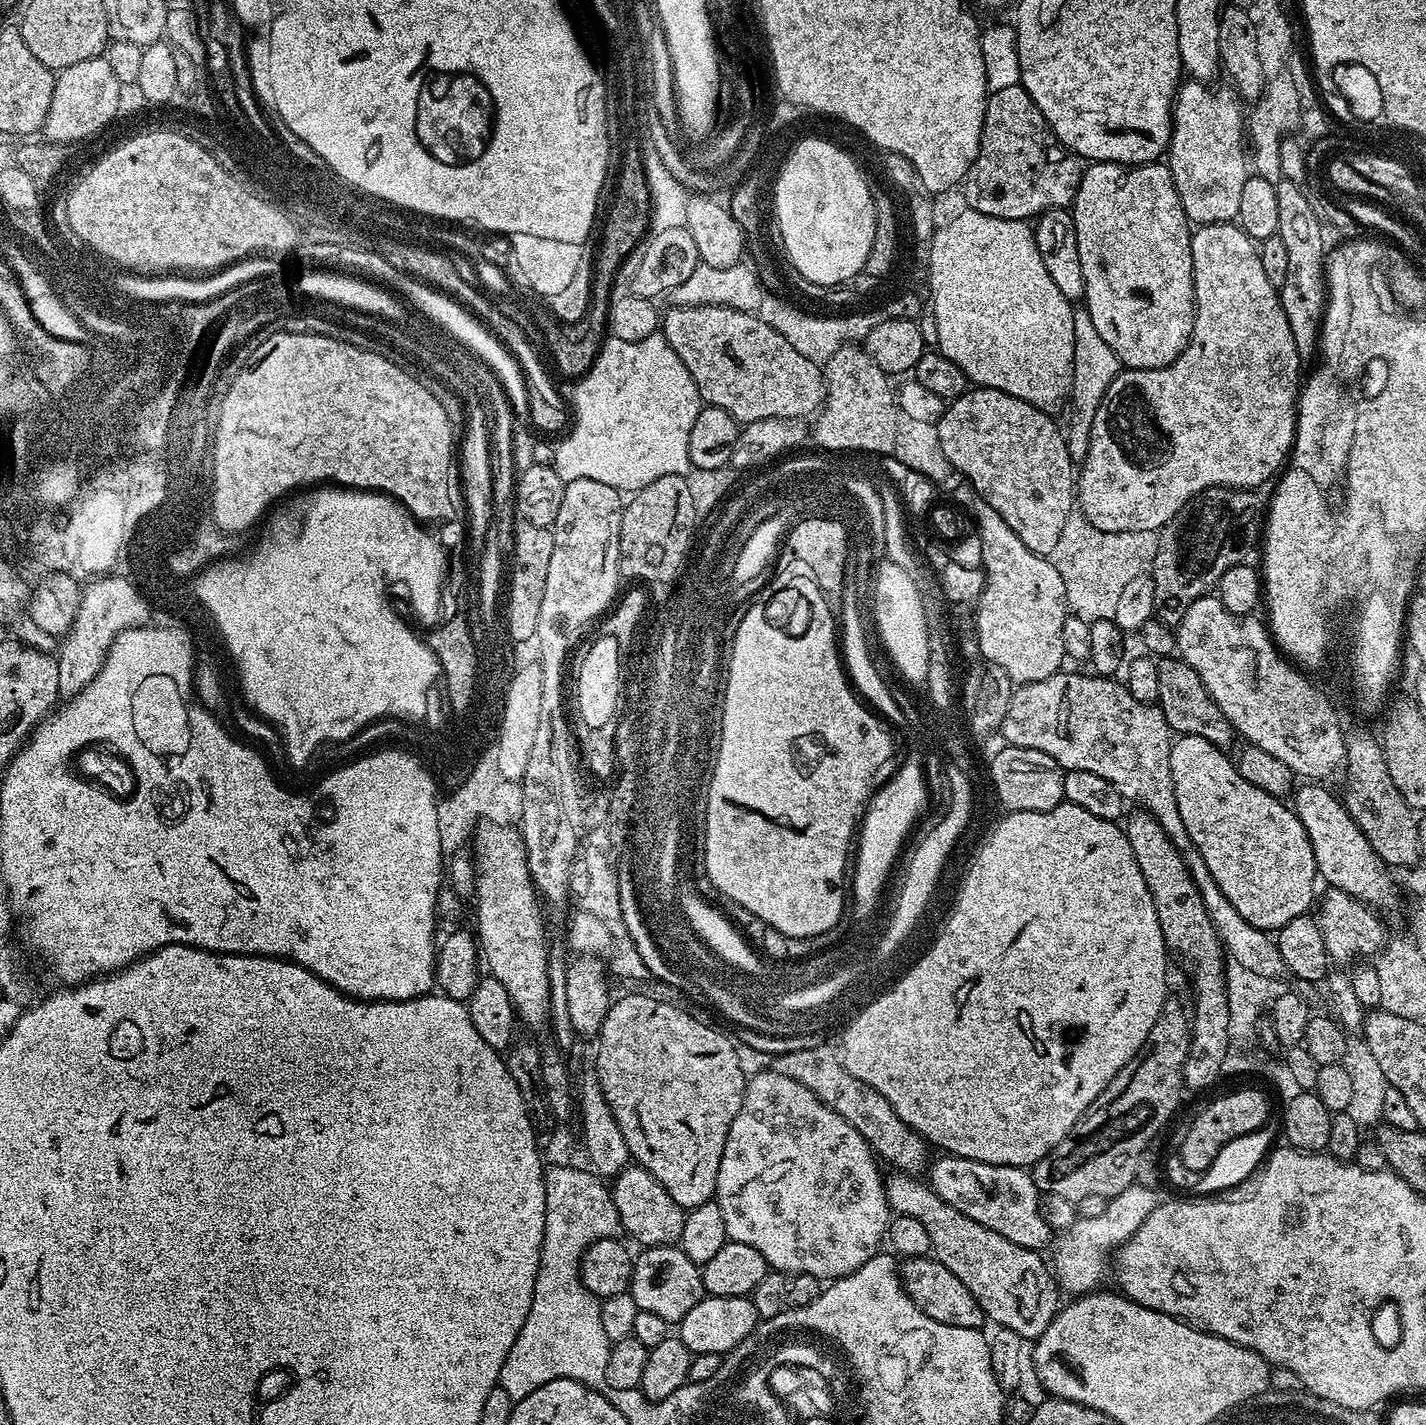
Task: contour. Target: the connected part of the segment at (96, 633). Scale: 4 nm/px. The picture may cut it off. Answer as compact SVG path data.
M99 577L89 584L83 589L74 622L57 655L59 692L66 700L77 696L97 676L118 633L144 624L143 606L136 604L134 587L124 577Z

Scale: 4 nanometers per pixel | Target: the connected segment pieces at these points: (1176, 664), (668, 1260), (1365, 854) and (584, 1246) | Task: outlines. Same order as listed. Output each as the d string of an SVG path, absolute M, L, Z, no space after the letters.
M1161 659L1158 663L1158 707L1166 718L1166 722L1172 727L1173 733L1180 736L1201 736L1206 742L1217 744L1225 750L1231 749L1234 729L1228 721L1226 714L1210 698L1206 686L1202 686L1202 678L1194 674L1194 670L1184 660Z
M667 1244L657 1248L644 1248L641 1256L635 1257L632 1266L630 1291L641 1312L658 1314L669 1326L679 1325L682 1318L704 1299L704 1278L701 1265L690 1262L678 1246Z
M1304 782L1294 792L1294 811L1310 838L1319 879L1323 883L1325 880L1328 888L1342 890L1373 909L1394 907L1396 896L1392 893L1393 873L1389 865L1385 864L1370 846L1366 834L1362 834L1354 818L1350 818L1337 793L1335 796L1324 788L1327 787L1320 782Z
M549 1163L544 1170L544 1185L546 1186L546 1226L544 1227L544 1237L542 1238L542 1250L540 1251L540 1261L538 1262L538 1278L534 1282L534 1298L530 1302L530 1314L526 1314L526 1322L522 1322L522 1330L518 1330L518 1338L514 1338L514 1346L510 1346L510 1354L506 1354L506 1362L502 1362L500 1379L498 1386L506 1390L513 1402L526 1398L534 1390L546 1386L552 1380L576 1380L579 1384L584 1384L588 1388L597 1390L604 1388L604 1358L608 1354L609 1343L605 1332L602 1330L602 1314L600 1313L600 1300L580 1280L580 1264L584 1260L586 1251L594 1242L599 1240L610 1240L621 1235L620 1219L618 1210L612 1201L612 1194L609 1185L601 1177L585 1170L583 1167L568 1168Z

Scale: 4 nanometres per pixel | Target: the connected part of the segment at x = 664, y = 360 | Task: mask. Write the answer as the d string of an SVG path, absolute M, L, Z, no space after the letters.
M664 335L638 342L605 339L592 368L579 377L577 384L580 385L576 388L576 420L574 416L570 431L563 437L565 440L555 445L554 467L560 480L594 478L594 482L606 482L606 486L619 488L621 493L635 494L663 476L689 475L690 429L694 427L694 418L698 418L702 401L690 370L682 366L682 358L674 354Z

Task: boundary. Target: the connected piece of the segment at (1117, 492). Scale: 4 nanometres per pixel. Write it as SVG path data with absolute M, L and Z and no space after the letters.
M1235 223L1226 224L1202 224L1193 231L1192 234L1192 261L1194 262L1194 294L1196 295L1196 317L1194 318L1194 330L1192 336L1188 340L1188 344L1182 350L1182 354L1172 364L1166 365L1164 368L1124 368L1116 375L1114 382L1110 382L1110 390L1106 390L1106 394L1102 398L1102 402L1098 406L1098 410L1092 419L1092 428L1090 434L1090 446L1086 458L1079 465L1078 479L1074 484L1074 496L1078 501L1078 512L1081 517L1090 526L1094 526L1103 532L1137 532L1138 530L1150 530L1159 533L1164 525L1169 524L1177 514L1185 508L1193 496L1199 492L1207 492L1209 490L1256 490L1264 484L1268 479L1275 477L1281 471L1282 465L1287 461L1290 455L1290 449L1296 439L1296 401L1302 391L1300 385L1300 364L1302 357L1298 354L1298 346L1294 346L1294 334L1290 334L1290 322L1286 322L1286 310L1282 310L1280 305L1280 294L1277 288L1270 286L1270 281L1266 279L1266 273L1262 271L1262 258L1260 257L1259 247L1250 239L1246 233Z

